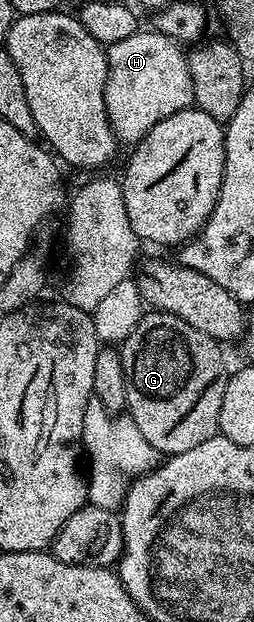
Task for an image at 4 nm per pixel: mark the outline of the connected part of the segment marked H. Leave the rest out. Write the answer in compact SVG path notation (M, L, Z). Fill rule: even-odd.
M141 28L134 36L107 47L106 53L108 79L104 99L108 123L116 133L117 143L138 143L154 124L193 105L190 68L181 43L173 42L155 28Z

